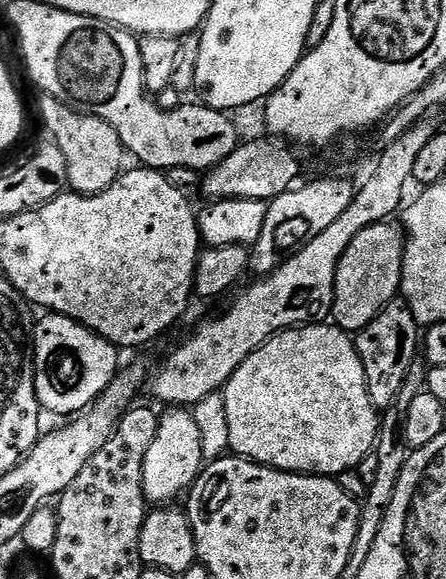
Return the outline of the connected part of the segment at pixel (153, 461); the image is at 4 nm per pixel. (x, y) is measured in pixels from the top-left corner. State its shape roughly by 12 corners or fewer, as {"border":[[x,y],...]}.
{"border":[[171,406],[145,454],[151,506],[182,497],[205,467],[194,411]]}

